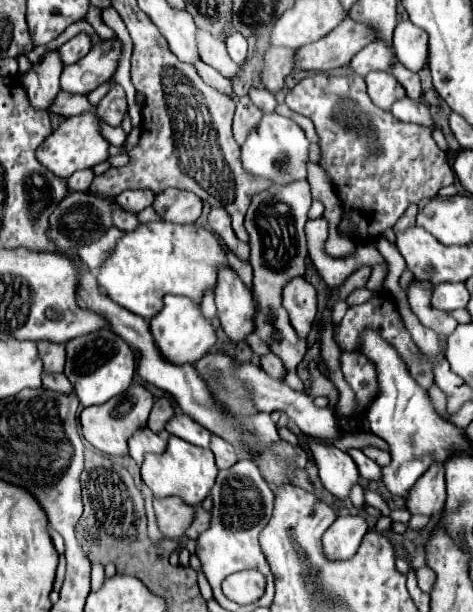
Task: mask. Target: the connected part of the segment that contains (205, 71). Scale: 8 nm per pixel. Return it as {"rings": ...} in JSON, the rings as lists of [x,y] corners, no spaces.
{"rings":[[[196,60],[194,62],[194,66],[198,68],[198,74],[210,84],[210,86],[214,86],[214,88],[220,88],[222,92],[228,92],[234,100],[236,100],[236,96],[232,94],[232,88],[230,88],[230,80],[228,78],[224,78],[218,70],[214,70],[212,66],[208,66],[208,64],[204,64],[202,60]]]}

